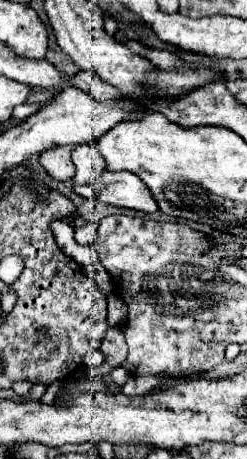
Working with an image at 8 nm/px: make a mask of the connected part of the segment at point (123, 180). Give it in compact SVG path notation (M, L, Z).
M104 170L100 180L92 184L74 186L76 194L82 194L90 200L100 200L110 206L140 210L146 214L158 212L156 200L152 200L152 194L148 188L144 188L142 180L134 172L108 172Z

